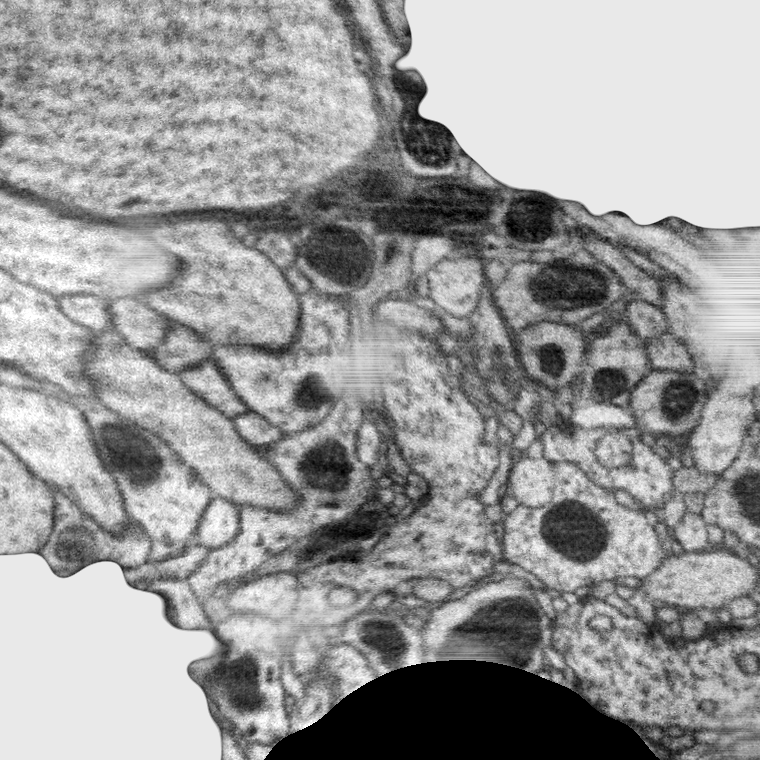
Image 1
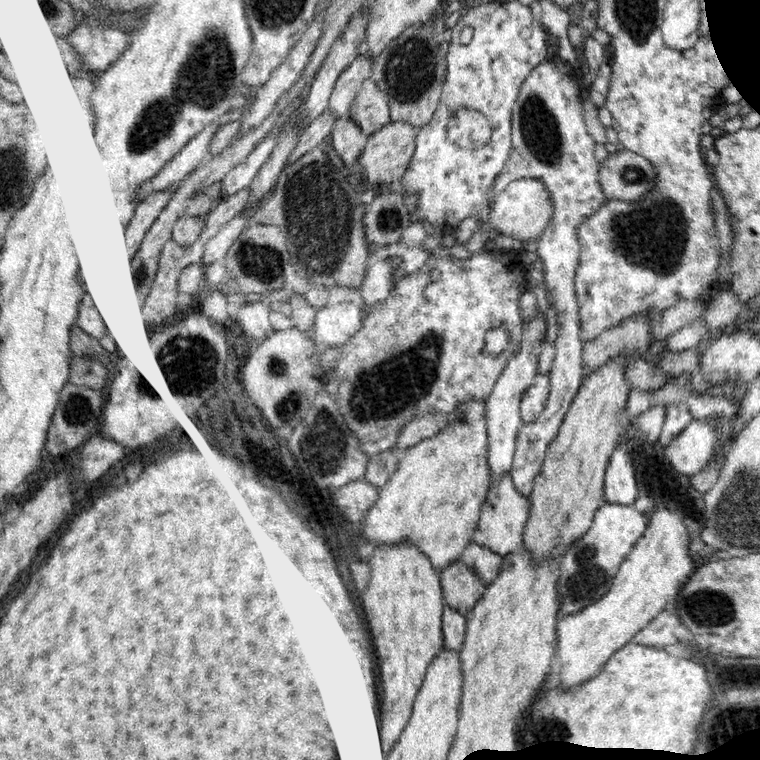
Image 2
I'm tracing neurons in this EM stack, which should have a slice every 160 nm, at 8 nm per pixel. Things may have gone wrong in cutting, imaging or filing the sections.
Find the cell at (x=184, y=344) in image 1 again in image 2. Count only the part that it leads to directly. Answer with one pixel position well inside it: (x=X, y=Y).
(x=478, y=556)

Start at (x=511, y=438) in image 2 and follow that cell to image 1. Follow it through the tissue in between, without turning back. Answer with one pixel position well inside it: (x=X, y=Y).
(x=295, y=393)

